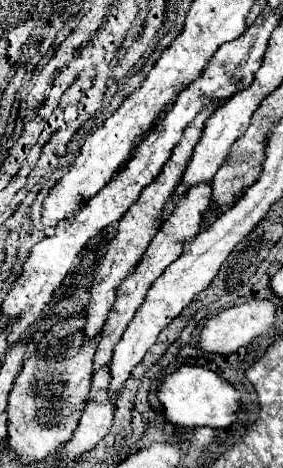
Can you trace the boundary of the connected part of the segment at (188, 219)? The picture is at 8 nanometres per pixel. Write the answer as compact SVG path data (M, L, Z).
M197 184L197 188L189 188L189 194L185 194L185 200L181 200L181 204L177 204L177 208L173 210L173 216L169 216L169 220L165 220L165 224L161 226L157 236L151 240L149 248L145 250L145 256L137 262L137 268L117 286L117 302L109 310L109 320L105 320L105 328L101 328L101 332L99 332L101 342L97 344L97 352L95 352L95 360L93 360L93 372L97 368L109 364L115 344L121 340L121 336L123 336L127 324L131 322L131 318L135 316L137 308L143 304L145 294L151 288L153 280L157 280L161 276L161 272L165 272L165 268L173 260L177 260L177 256L181 256L183 244L193 240L193 236L197 236L203 212L209 206L209 202L211 202L211 184Z

